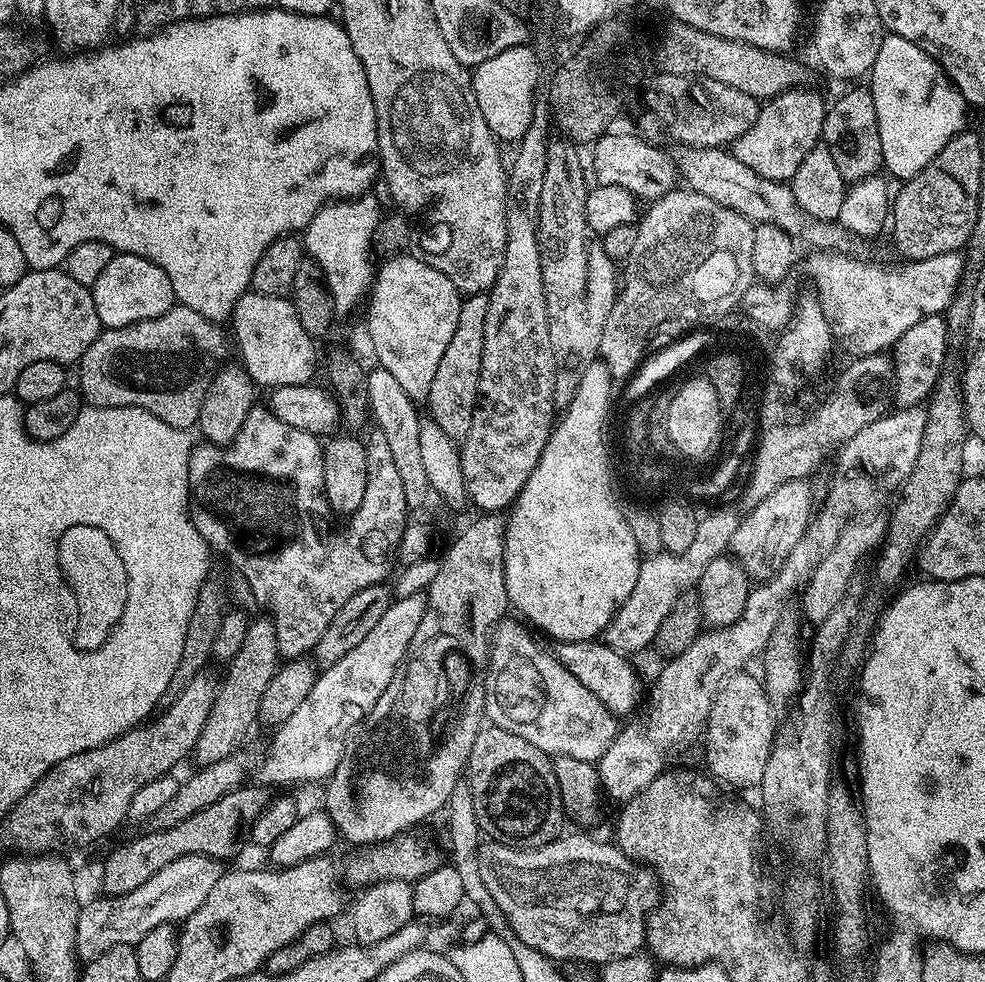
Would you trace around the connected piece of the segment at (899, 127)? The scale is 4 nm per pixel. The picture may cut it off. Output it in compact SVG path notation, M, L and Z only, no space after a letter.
M885 35L882 46L878 46L878 58L874 58L870 87L878 118L878 138L882 138L884 168L889 177L897 176L897 181L917 176L950 138L965 131L969 105L936 59L906 38Z

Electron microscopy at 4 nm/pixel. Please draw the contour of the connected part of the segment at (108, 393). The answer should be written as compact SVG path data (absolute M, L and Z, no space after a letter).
M177 303L158 318L121 328L104 328L78 361L78 391L85 405L93 408L141 408L175 428L191 429L200 419L200 403L209 382L218 371L216 356L230 352L230 340L219 323L207 320L198 310Z

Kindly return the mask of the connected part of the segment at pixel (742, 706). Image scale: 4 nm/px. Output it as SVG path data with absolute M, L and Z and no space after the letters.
M741 670L733 674L720 687L714 702L710 706L708 724L704 728L702 745L704 744L704 760L708 763L707 771L721 785L732 788L755 789L762 782L762 774L766 774L766 758L770 758L772 743L776 740L778 719L772 713L773 697L764 689L759 675L751 676L751 671Z

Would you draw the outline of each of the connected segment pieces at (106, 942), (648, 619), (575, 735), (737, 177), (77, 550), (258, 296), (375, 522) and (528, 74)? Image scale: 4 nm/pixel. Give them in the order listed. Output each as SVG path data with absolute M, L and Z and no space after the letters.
M183 856L170 866L162 866L154 878L146 878L138 890L130 890L130 894L108 896L104 900L92 900L81 907L76 916L76 955L84 962L93 960L106 950L123 944L135 944L154 926L176 924L188 919L202 902L206 902L206 894L218 882L222 875L222 864L219 860L211 860L209 856Z
M724 511L709 519L701 518L698 530L694 533L694 543L683 556L665 551L656 556L644 556L638 570L638 582L634 582L630 598L626 598L626 602L617 607L608 627L604 629L603 643L608 644L615 652L625 654L640 652L647 644L651 645L658 634L658 626L662 626L666 614L674 610L674 602L678 602L678 598L684 592L693 591L700 583L702 570L706 570L706 566L710 566L714 558L724 555L721 549L728 544L731 545L734 530L738 530L741 519L739 511Z
M505 618L492 629L492 653L486 665L488 677L482 685L487 719L497 728L518 734L518 738L526 738L530 746L538 746L538 750L547 752L549 757L569 756L579 760L600 761L616 737L617 717L601 700L594 698L594 694L590 694L590 690L586 690L586 686L582 686L582 682L578 682L578 678L574 678L574 674L570 674L562 662L558 662L556 655L538 644L519 619L516 620Z
M687 148L681 151L682 156L677 161L679 175L688 182L687 187L704 197L710 198L719 205L726 206L736 213L742 214L753 224L775 224L784 230L795 241L801 240L820 252L833 252L856 259L865 259L868 254L869 241L854 234L839 221L822 220L808 215L798 204L791 185L783 181L762 178L751 170L744 162L723 148Z
M68 528L60 543L58 568L65 580L72 580L67 590L75 591L75 598L80 596L80 603L74 606L74 625L79 632L70 632L72 645L79 652L92 652L92 644L100 644L100 588L120 588L120 564L116 564L116 556L112 556L112 548L108 548L110 540L97 528Z
M255 290L243 292L236 299L230 317L234 348L240 351L242 367L257 386L281 384L311 384L316 372L317 341L298 322L296 307L291 299L271 296Z
M253 406L250 414L246 414L246 422L242 422L242 430L238 430L236 439L231 444L217 446L200 442L193 447L188 467L188 494L188 516L194 522L198 534L202 534L202 538L208 543L209 549L213 553L221 552L226 556L240 571L241 578L248 583L253 598L258 603L272 608L270 616L276 625L280 654L284 658L300 658L311 653L316 647L318 638L322 638L323 632L326 631L330 618L334 618L334 614L338 614L338 610L342 610L342 606L346 606L346 602L350 602L350 598L354 598L354 594L358 594L358 590L362 590L366 586L383 584L389 579L388 571L391 570L392 564L394 565L396 547L402 538L405 526L410 522L406 494L402 491L402 481L398 469L394 466L394 458L390 455L390 446L386 446L386 434L376 430L373 431L372 444L370 440L370 479L366 482L366 498L362 498L362 506L358 506L358 510L350 517L352 533L345 538L344 544L336 544L331 548L327 540L330 509L328 499L324 496L324 449L321 441L310 432L303 432L294 426L286 426L286 422L274 418L271 409L266 406Z
M531 45L508 47L490 60L476 66L472 72L472 89L478 108L487 125L499 141L517 143L533 120L533 98L539 87L540 63Z

